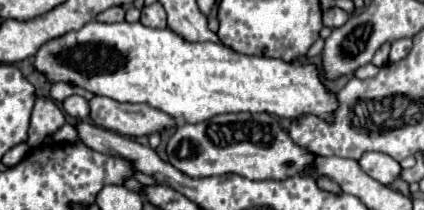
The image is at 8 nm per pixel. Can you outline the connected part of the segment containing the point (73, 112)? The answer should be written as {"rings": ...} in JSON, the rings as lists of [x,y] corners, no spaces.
{"rings":[[[70,96],[62,102],[62,108],[64,112],[74,118],[74,120],[88,120],[90,118],[90,106],[88,106],[88,100],[82,98],[82,96]]]}

